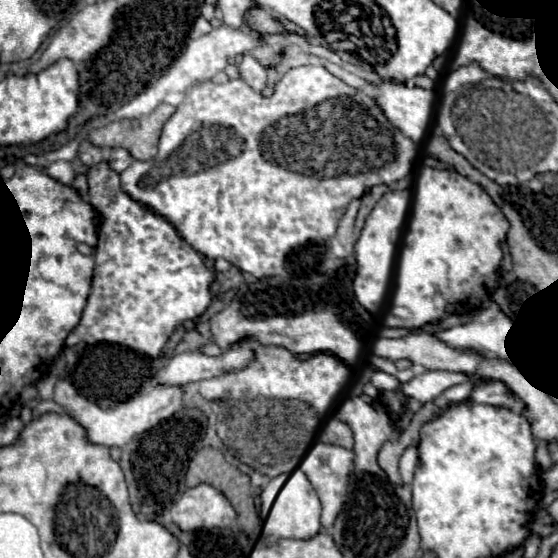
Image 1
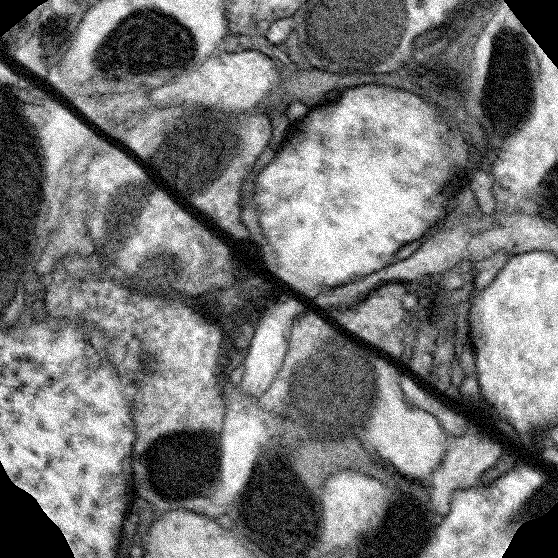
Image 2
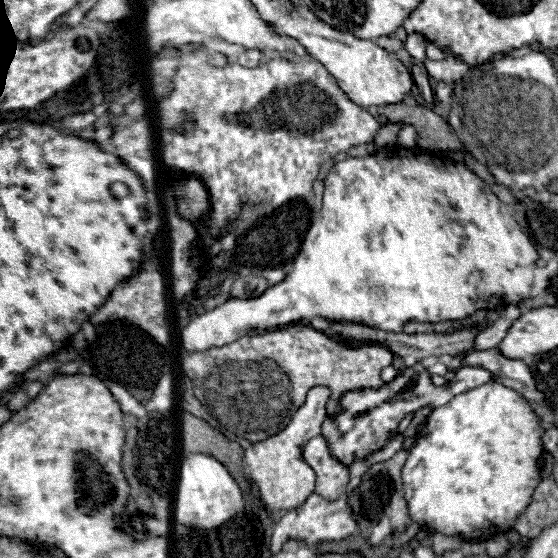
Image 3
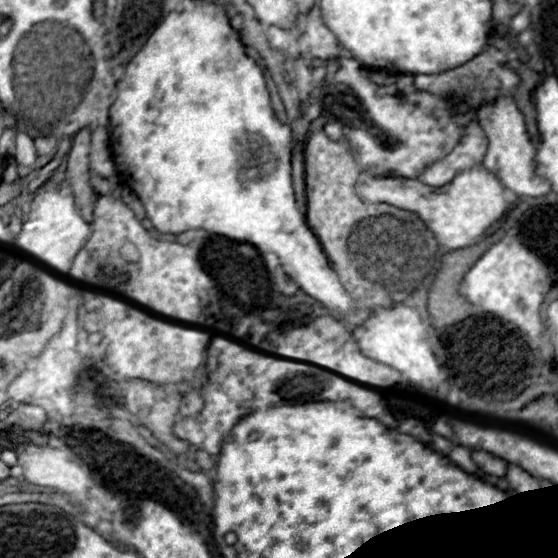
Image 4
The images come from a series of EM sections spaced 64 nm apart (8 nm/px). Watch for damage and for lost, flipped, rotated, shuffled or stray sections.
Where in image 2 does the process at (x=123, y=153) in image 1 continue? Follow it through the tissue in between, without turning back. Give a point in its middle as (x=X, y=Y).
(x=79, y=267)

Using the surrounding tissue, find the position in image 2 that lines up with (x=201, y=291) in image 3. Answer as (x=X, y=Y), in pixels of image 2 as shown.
(x=233, y=331)

